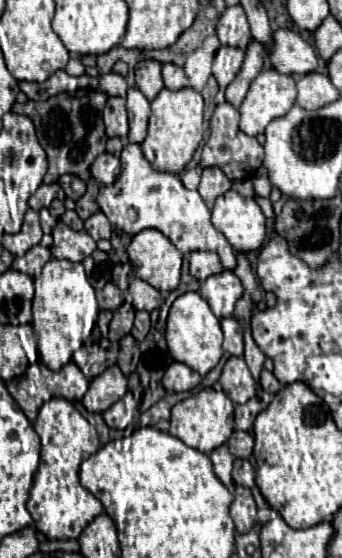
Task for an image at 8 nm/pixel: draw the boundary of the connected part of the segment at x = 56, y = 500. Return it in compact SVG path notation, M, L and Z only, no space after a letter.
M51 398L45 402L33 428L41 438L41 462L27 510L35 528L49 540L77 540L83 528L103 512L103 504L79 484L79 464L101 448L97 430L65 398Z

